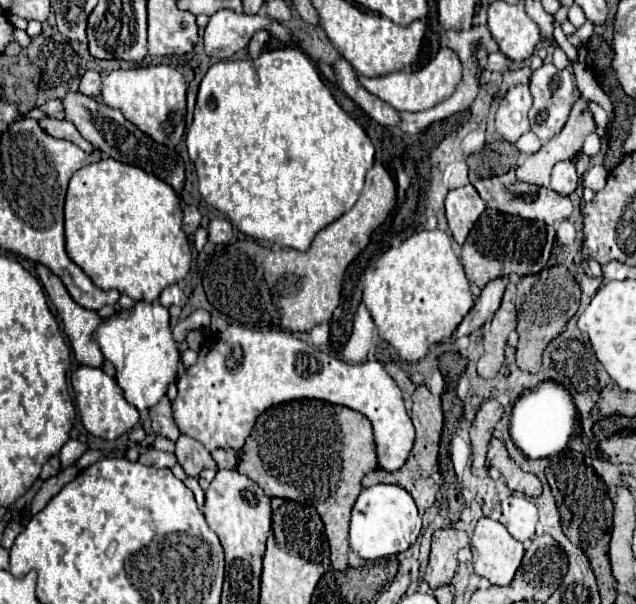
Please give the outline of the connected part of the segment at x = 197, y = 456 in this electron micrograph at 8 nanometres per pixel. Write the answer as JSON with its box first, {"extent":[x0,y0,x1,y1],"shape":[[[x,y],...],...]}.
{"extent":[175,435,213,477],"shape":[[[181,435],[175,443],[175,457],[179,461],[179,465],[183,467],[183,471],[187,473],[187,477],[199,477],[199,473],[207,467],[213,467],[213,459],[207,453],[207,449],[203,449],[203,445],[199,445],[199,441]]]}

